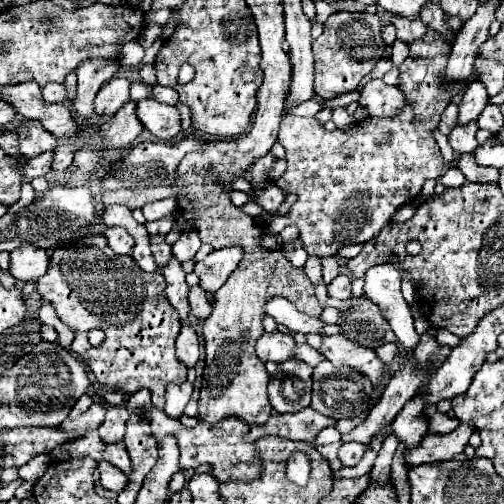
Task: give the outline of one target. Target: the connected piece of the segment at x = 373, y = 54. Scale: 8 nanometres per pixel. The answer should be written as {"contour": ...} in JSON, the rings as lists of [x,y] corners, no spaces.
{"contour":[[[336,12],[326,20],[324,32],[312,44],[316,60],[314,90],[320,98],[330,100],[358,88],[360,80],[374,68],[374,64],[382,58],[382,52],[386,48],[380,30],[380,16],[368,12]]]}

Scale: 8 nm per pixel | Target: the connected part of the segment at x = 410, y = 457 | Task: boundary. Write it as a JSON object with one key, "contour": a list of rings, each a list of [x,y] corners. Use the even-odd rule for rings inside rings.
{"contour":[[[460,422],[458,428],[446,436],[428,434],[426,440],[422,440],[418,448],[414,448],[414,452],[404,452],[404,460],[408,466],[456,460],[468,446],[468,440],[474,432],[476,432],[474,424]]]}

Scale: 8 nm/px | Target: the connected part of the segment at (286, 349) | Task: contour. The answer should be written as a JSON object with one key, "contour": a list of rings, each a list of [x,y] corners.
{"contour":[[[264,332],[258,340],[256,340],[256,356],[264,362],[272,360],[272,362],[282,362],[288,360],[290,356],[294,356],[294,338],[290,334],[282,334],[282,332]]]}

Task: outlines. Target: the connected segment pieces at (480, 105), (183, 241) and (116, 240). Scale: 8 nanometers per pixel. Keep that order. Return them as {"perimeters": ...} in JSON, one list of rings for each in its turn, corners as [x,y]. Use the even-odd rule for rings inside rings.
{"perimeters":[[[[480,80],[476,82],[470,82],[466,92],[464,92],[464,98],[462,98],[462,104],[460,104],[460,122],[462,124],[468,124],[470,120],[476,120],[480,116],[480,112],[486,108],[488,104],[488,94],[486,94],[486,88]]],[[[190,228],[190,230],[184,230],[182,232],[182,236],[180,236],[180,240],[172,246],[172,252],[174,252],[174,256],[180,260],[180,262],[184,262],[184,260],[190,260],[190,258],[194,258],[194,254],[198,252],[198,248],[200,248],[200,238],[198,238],[198,232],[194,230],[194,228]]],[[[108,228],[106,232],[106,238],[108,238],[108,246],[116,252],[116,254],[130,254],[132,252],[132,246],[134,246],[134,238],[124,230],[124,228]]]]}

